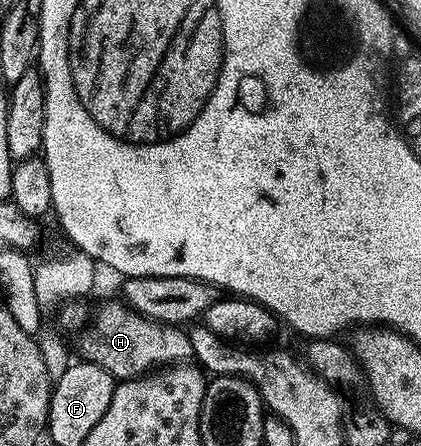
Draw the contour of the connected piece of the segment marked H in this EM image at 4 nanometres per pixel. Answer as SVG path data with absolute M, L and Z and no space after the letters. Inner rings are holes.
M120 302L105 306L98 324L81 344L80 352L87 363L102 366L117 382L139 380L165 366L193 359L190 338L183 327L156 324Z

